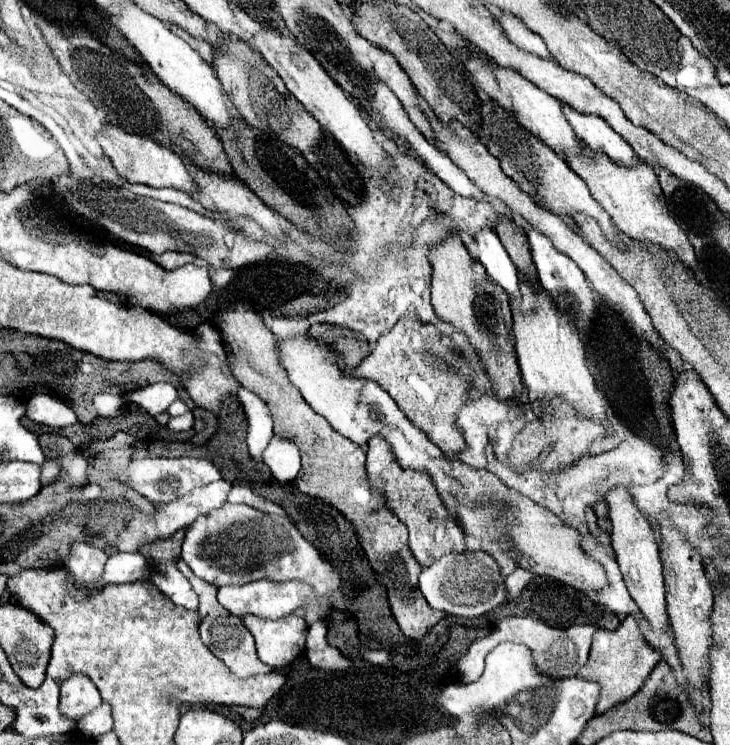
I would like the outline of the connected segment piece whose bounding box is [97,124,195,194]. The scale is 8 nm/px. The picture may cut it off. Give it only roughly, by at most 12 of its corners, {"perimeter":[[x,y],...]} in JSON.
{"perimeter":[[103,124],[97,140],[125,178],[193,194],[171,148]]}

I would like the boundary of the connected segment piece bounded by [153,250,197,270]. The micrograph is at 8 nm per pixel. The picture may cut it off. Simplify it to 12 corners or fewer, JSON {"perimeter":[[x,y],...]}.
{"perimeter":[[171,252],[153,258],[167,270],[195,262],[191,252]]}

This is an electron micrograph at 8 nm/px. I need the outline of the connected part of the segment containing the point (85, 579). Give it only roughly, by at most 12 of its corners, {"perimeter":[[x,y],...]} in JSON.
{"perimeter":[[73,544],[65,568],[81,584],[97,584],[107,554]]}

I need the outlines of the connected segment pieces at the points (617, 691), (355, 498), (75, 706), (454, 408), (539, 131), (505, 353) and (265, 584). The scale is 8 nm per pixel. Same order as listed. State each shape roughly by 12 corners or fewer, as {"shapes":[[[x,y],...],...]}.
{"shapes":[[[635,616],[593,636],[581,678],[597,714],[629,700],[661,660]],[[251,304],[217,324],[233,376],[301,450],[295,480],[353,520],[401,632],[429,608],[407,526],[369,484],[363,448],[303,400]],[[87,676],[61,684],[59,710],[79,722],[101,704],[101,694]],[[409,310],[351,374],[455,460],[471,364]],[[487,56],[463,62],[475,84],[565,156],[581,144],[561,104]],[[459,234],[429,246],[431,302],[523,404],[509,296]],[[255,580],[223,586],[217,598],[233,616],[277,620],[305,606],[307,624],[323,618],[311,588]]]}

